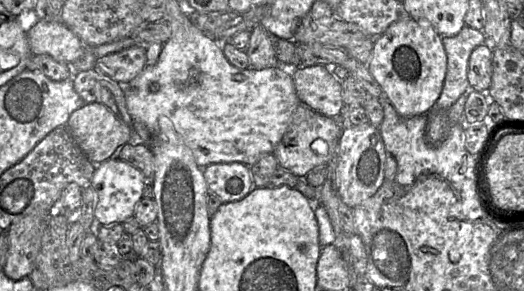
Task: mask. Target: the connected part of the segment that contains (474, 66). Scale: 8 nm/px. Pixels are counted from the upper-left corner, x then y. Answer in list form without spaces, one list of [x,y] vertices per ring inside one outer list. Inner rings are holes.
[[[488,43],[476,47],[471,53],[468,67],[470,87],[479,93],[487,93],[493,73],[493,48]]]

